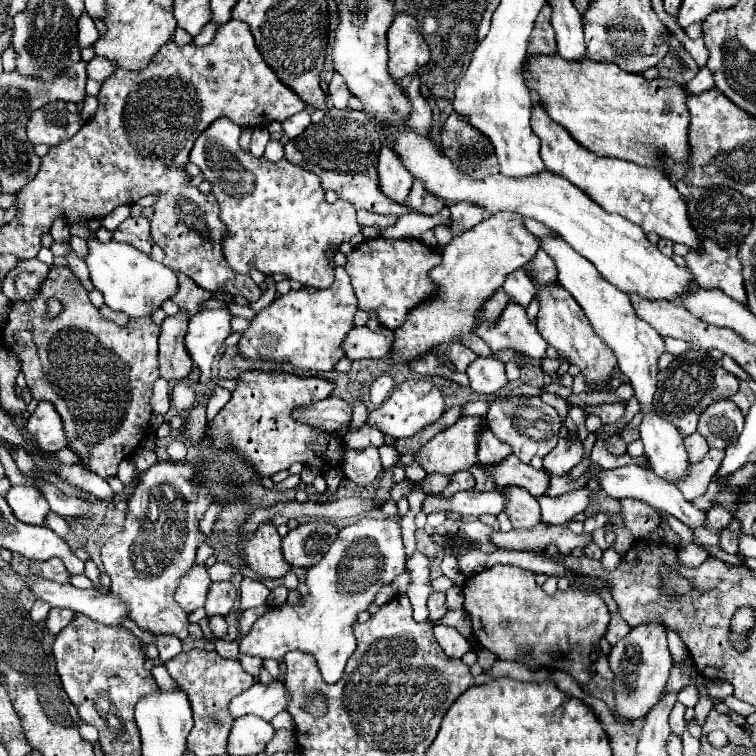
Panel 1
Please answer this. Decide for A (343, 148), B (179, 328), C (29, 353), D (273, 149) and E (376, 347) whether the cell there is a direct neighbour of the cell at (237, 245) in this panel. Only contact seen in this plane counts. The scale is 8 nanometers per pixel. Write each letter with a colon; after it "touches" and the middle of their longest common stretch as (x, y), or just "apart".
A: touches (307, 170)
B: apart
C: apart
D: touches (270, 160)
E: apart

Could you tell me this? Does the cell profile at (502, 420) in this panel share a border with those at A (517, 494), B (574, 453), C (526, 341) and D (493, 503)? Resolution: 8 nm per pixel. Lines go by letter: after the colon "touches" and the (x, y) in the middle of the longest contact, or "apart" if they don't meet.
A: apart
B: touches (551, 449)
C: apart
D: apart

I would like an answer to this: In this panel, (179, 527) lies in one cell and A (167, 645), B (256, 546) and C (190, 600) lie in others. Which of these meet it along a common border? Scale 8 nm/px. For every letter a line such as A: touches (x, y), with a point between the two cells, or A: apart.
A: touches (171, 634)
B: apart
C: touches (175, 591)

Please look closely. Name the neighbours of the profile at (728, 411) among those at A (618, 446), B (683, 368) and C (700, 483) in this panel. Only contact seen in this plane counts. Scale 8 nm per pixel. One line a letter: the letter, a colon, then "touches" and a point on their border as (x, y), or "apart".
A: apart
B: touches (706, 408)
C: touches (717, 448)

